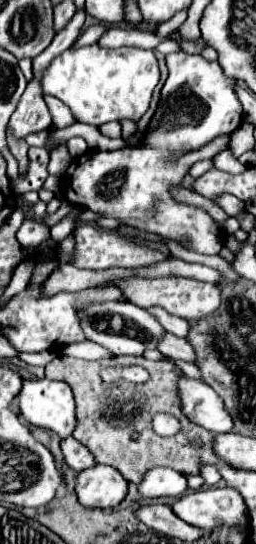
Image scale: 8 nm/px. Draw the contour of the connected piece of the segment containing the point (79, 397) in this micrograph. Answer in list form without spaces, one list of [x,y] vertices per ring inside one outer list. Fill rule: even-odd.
[[[59,355],[45,365],[45,375],[49,379],[65,381],[73,389],[75,405],[77,405],[75,411],[77,427],[73,437],[91,451],[95,463],[103,463],[119,469],[119,473],[129,483],[139,483],[143,473],[157,465],[171,467],[183,475],[187,473],[197,475],[201,463],[213,463],[213,465],[219,463],[219,459],[213,453],[213,433],[191,423],[187,417],[181,415],[179,395],[175,389],[179,369],[173,363],[147,361],[143,357],[111,357],[99,361],[83,361],[83,359]],[[107,365],[141,365],[149,371],[149,381],[103,383],[99,371],[101,367]],[[155,413],[173,413],[175,417],[179,417],[181,431],[169,439],[159,437],[151,427],[151,419]],[[133,433],[139,433],[139,437],[133,439]],[[193,439],[201,439],[201,447],[193,447],[191,445]]]

